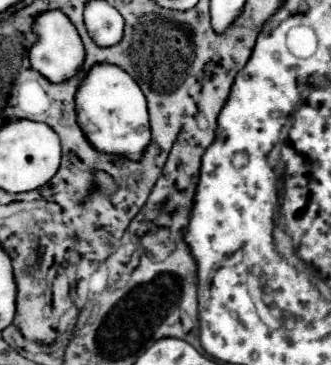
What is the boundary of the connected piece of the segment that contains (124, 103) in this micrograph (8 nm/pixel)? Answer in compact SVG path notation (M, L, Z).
M94 63L76 91L76 115L78 125L86 133L88 141L102 153L126 155L128 159L140 159L142 151L150 143L150 125L146 99L138 83L118 65Z

